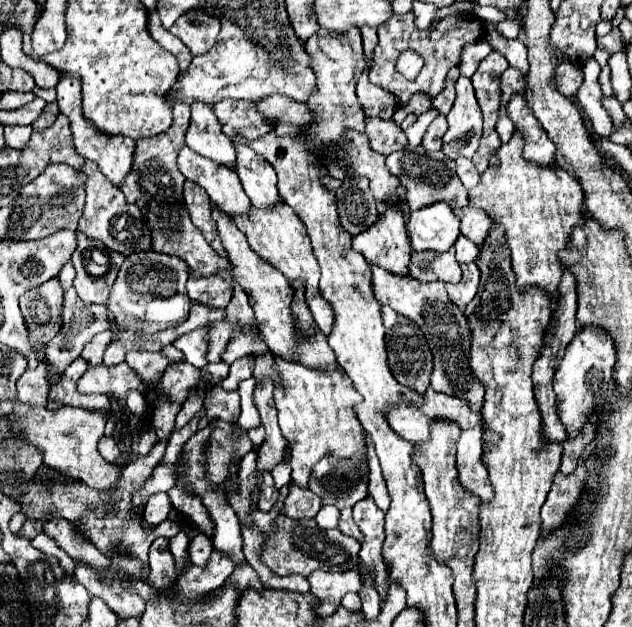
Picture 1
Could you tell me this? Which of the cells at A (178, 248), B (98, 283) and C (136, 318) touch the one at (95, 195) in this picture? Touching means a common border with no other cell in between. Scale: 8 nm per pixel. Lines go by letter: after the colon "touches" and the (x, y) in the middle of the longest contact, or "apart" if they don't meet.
A: touches (140, 213)
B: touches (100, 244)
C: touches (138, 251)

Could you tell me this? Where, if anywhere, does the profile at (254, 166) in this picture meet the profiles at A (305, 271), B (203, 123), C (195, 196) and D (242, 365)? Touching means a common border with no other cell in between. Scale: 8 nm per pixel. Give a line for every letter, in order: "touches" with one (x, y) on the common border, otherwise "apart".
A: touches (266, 207)
B: touches (235, 155)
C: apart
D: apart

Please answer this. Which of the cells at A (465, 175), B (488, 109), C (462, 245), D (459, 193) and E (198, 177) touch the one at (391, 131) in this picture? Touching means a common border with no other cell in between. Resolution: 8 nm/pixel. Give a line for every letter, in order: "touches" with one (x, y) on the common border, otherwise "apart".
A: apart
B: apart
C: apart
D: touches (396, 151)
E: apart

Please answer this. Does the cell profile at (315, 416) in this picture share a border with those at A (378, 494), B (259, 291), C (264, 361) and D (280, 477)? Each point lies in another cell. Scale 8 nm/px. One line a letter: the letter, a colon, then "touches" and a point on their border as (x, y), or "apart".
A: touches (365, 447)
B: touches (303, 364)
C: touches (275, 370)
D: touches (291, 472)

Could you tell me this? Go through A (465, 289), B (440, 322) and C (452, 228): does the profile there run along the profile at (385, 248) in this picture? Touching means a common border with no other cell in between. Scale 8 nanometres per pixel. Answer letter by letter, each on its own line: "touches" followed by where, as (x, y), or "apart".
A: apart
B: touches (389, 271)
C: touches (408, 236)

